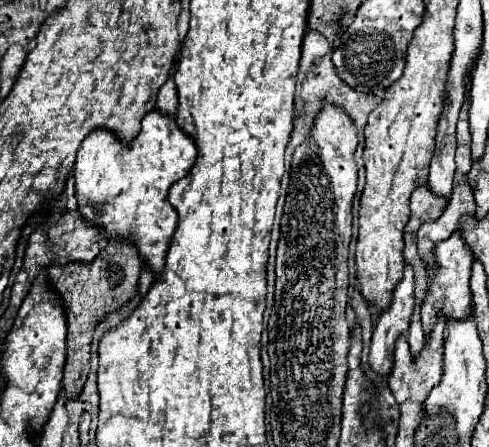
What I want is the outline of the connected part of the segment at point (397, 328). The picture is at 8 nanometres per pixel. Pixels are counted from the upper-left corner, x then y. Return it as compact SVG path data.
M407 265L403 279L399 281L397 289L393 291L391 307L377 317L377 325L373 329L369 365L381 377L387 377L393 369L395 339L399 335L407 333L407 329L409 329L409 321L411 321L413 307L415 307L413 289L415 289L413 269Z

